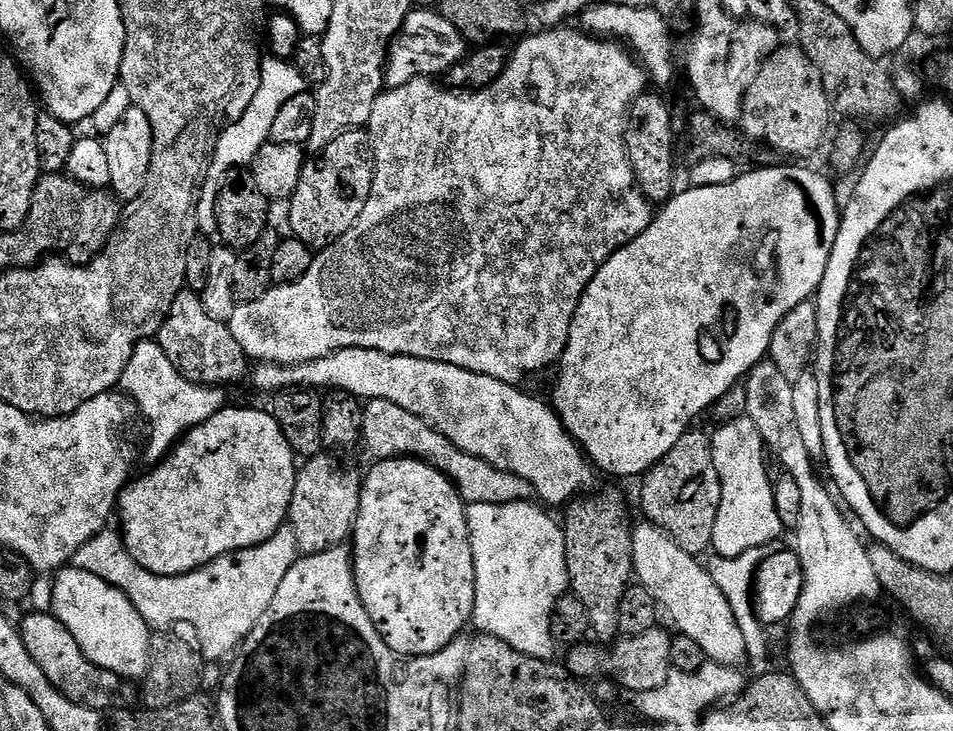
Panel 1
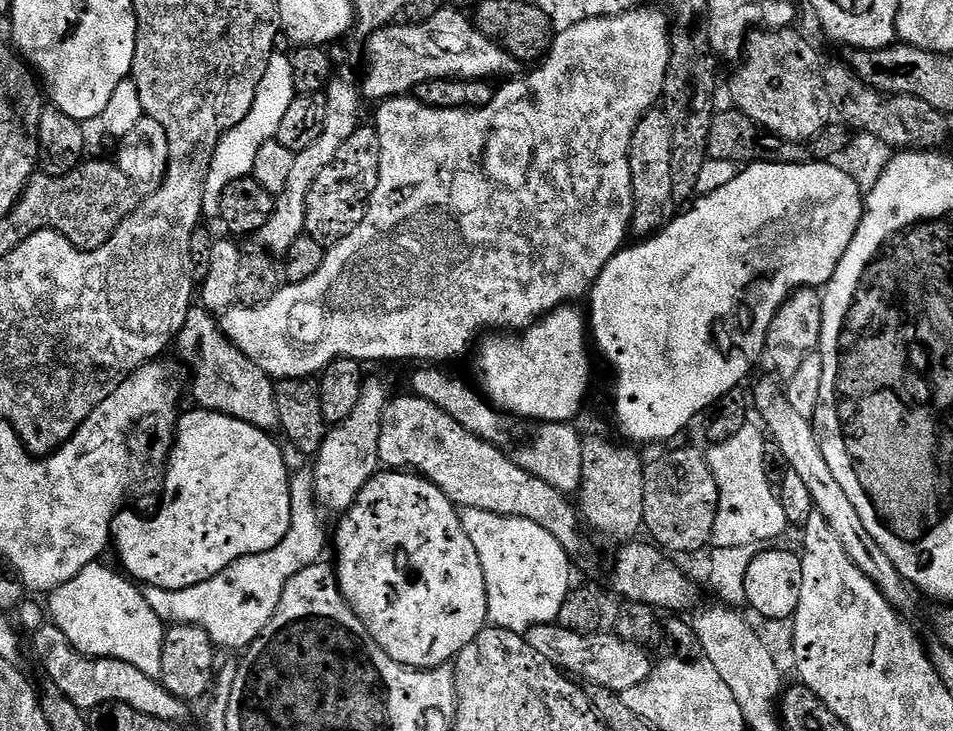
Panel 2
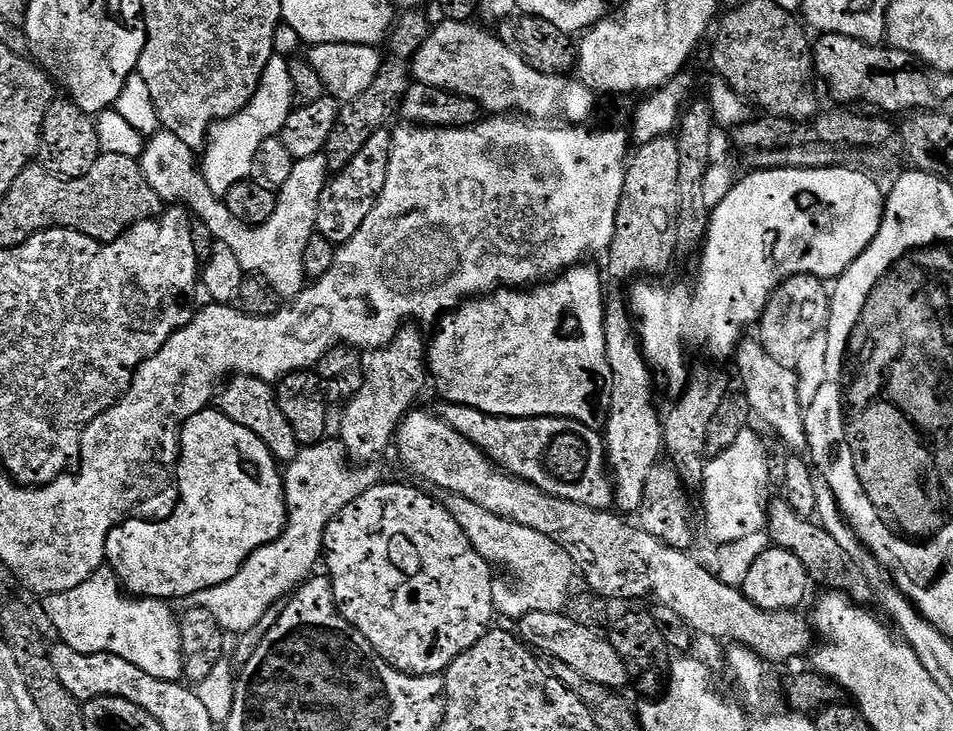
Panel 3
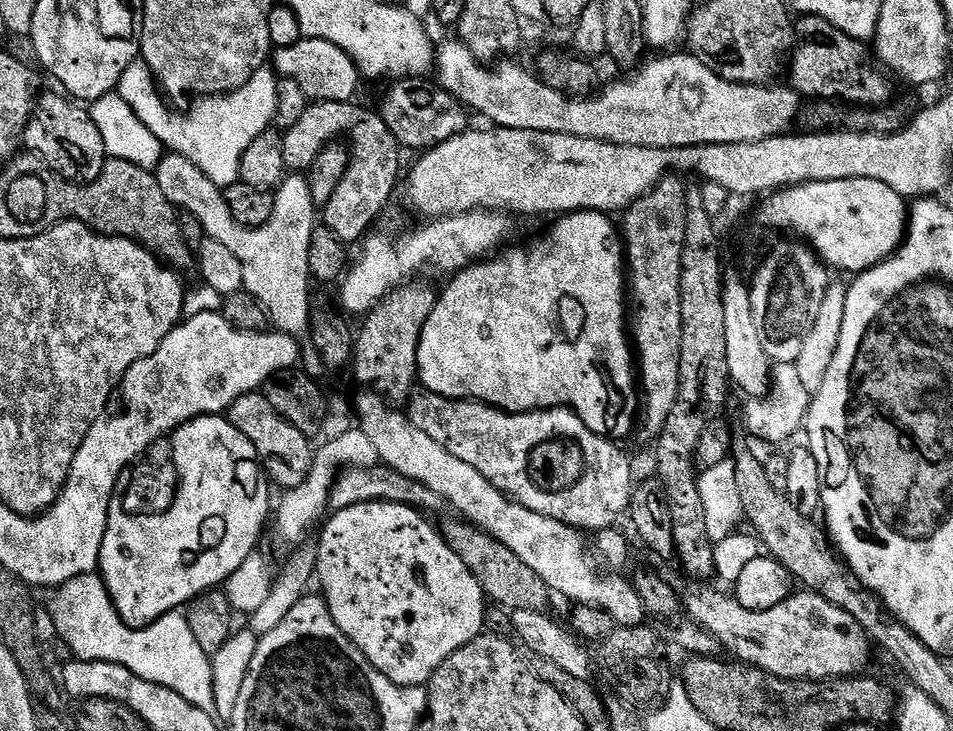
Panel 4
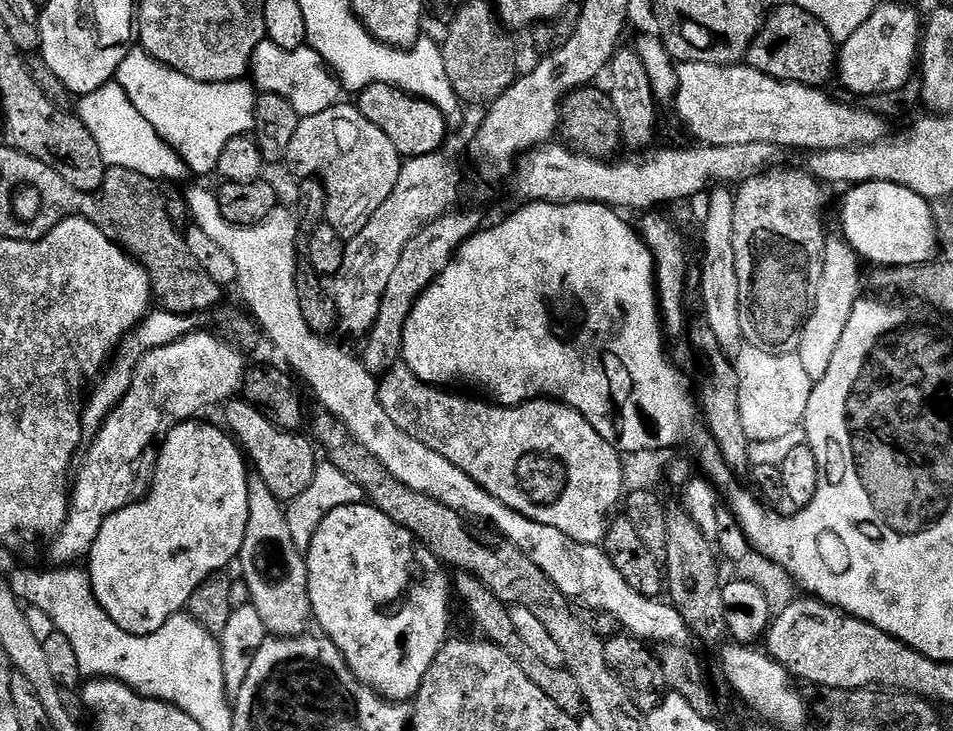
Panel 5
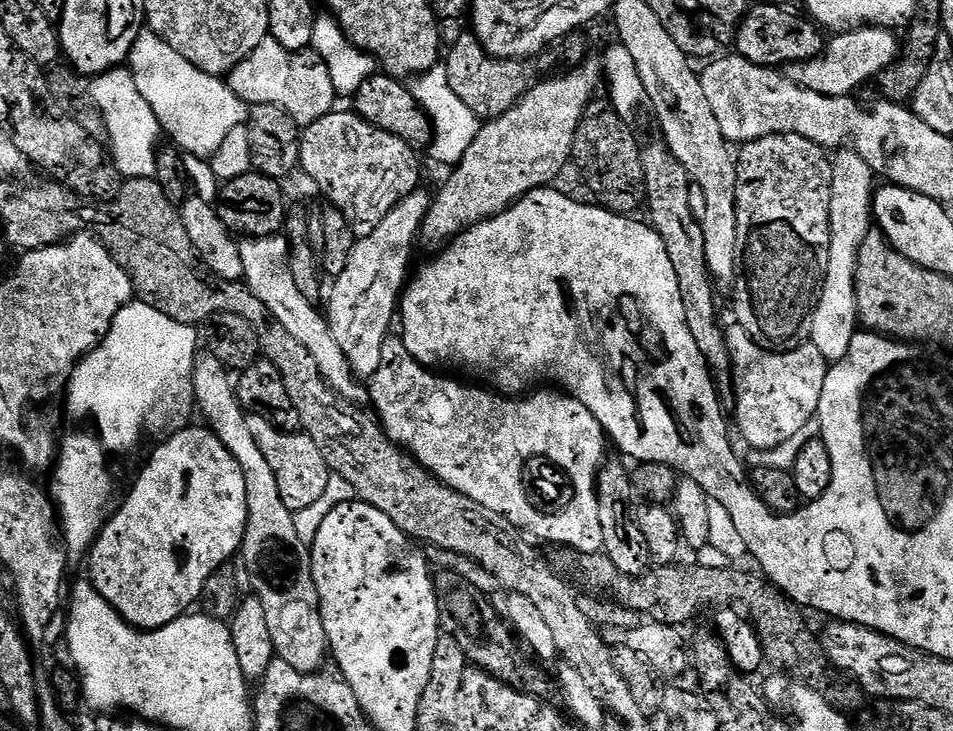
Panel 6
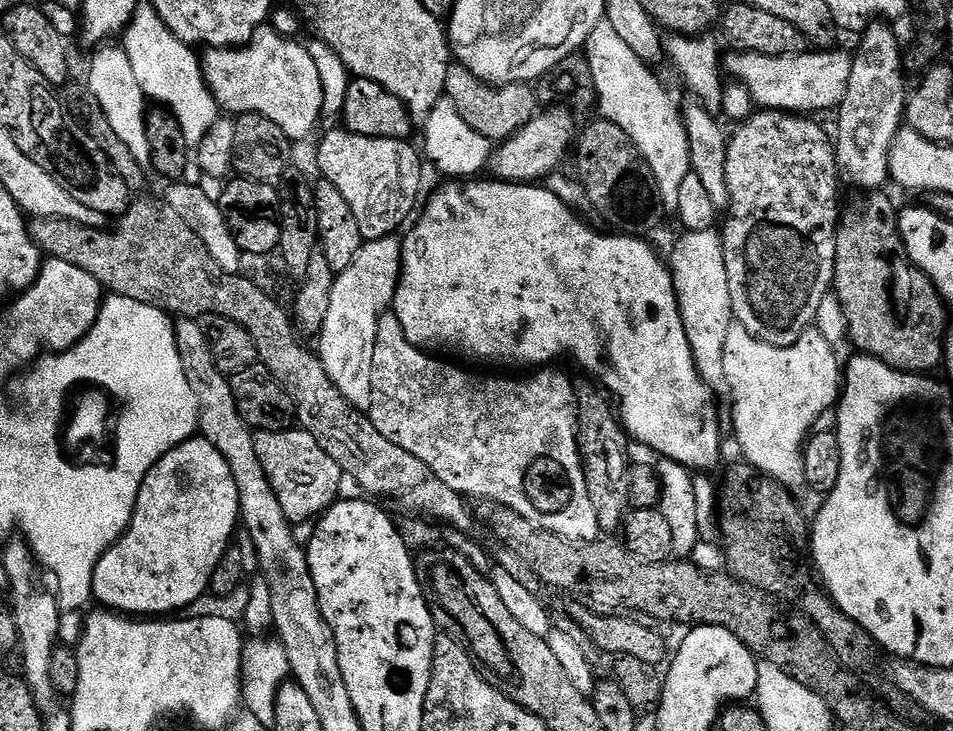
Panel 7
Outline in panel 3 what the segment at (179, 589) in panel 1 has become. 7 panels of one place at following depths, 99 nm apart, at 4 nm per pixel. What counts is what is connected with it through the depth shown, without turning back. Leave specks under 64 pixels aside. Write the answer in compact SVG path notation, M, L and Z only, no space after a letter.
M336 438L301 447L300 453L282 472L284 501L288 507L288 522L283 534L274 542L263 544L234 578L191 596L191 607L210 610L228 634L239 634L257 625L266 610L281 603L317 571L316 563L321 563L324 550L326 526L330 526L332 519L346 510L354 498L366 494L366 490L385 479L380 466L376 462L353 466L348 451Z

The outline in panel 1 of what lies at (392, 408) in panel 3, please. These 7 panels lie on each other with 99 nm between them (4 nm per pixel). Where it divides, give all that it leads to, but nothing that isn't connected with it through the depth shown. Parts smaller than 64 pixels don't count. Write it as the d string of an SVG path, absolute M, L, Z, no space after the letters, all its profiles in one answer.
M321 454L305 459L296 474L287 523L301 553L306 556L341 547L351 537L356 523L362 476L343 468L335 458L332 454Z

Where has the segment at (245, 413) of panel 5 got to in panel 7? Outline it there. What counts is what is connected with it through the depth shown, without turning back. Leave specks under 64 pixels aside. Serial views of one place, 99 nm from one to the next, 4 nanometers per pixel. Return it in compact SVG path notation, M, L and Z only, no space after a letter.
M303 430L283 432L259 432L255 437L256 453L264 473L268 475L277 502L282 506L284 517L289 522L319 517L337 503L340 492L342 469L334 458L322 450L311 434Z

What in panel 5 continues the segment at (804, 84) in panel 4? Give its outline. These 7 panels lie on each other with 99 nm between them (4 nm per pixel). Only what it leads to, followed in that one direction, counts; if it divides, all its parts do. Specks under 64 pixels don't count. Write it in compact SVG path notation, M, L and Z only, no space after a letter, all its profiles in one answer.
M784 2L781 8L771 9L764 28L756 36L746 57L747 67L776 80L789 80L811 88L823 89L838 72L838 42L830 30L814 14Z

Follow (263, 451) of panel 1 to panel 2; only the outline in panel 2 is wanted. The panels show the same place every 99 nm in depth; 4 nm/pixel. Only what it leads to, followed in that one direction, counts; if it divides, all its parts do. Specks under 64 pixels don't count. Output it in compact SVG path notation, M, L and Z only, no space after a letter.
M195 411L188 412L185 416L183 413L176 421L172 455L168 457L167 466L167 471L170 473L170 484L176 487L172 492L172 512L170 509L164 508L157 516L152 516L147 520L146 517L139 516L136 512L121 510L112 520L110 540L114 548L116 544L116 552L120 555L121 565L119 564L119 567L140 586L161 588L162 590L182 590L186 586L198 586L198 582L206 582L210 578L214 578L214 574L226 570L234 562L238 562L242 558L253 556L254 554L262 554L266 550L274 550L274 546L278 546L278 542L282 542L282 538L286 538L286 534L290 530L292 481L290 479L290 471L288 472L288 464L284 461L284 452L272 441L273 437L269 433L258 430L246 422L238 422L238 418L230 418L226 414L218 414L217 412Z

